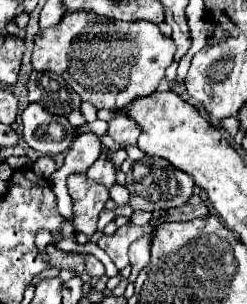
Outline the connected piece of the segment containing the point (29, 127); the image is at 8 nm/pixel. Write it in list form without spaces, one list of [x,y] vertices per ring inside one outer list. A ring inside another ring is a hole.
[[[30,103],[22,113],[22,137],[28,147],[40,151],[42,155],[66,151],[72,145],[74,135],[76,129],[68,123],[68,119],[46,113],[46,109],[38,103]]]

